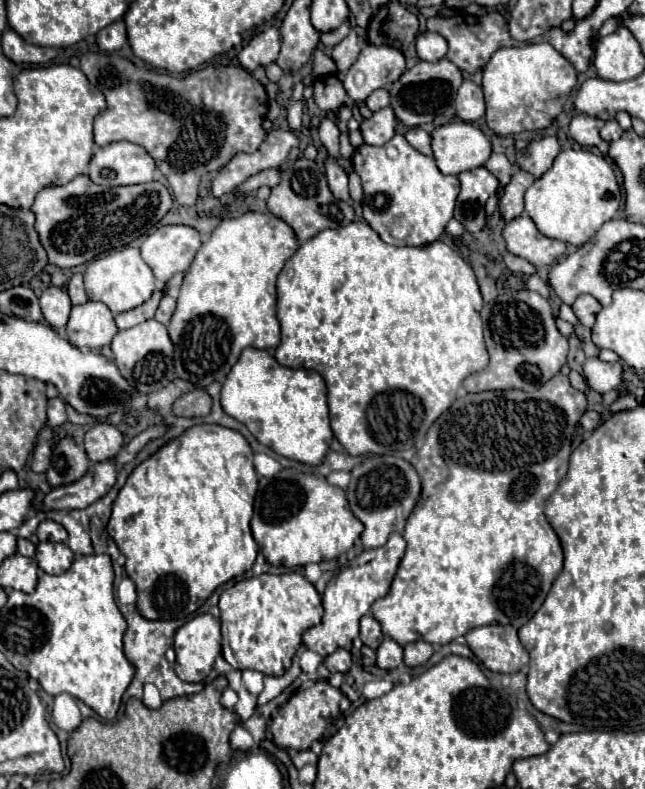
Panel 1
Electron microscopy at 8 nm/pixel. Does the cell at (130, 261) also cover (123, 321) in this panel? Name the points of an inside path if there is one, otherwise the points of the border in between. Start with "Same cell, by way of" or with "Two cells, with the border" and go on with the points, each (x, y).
Two cells, with the border (114, 316), (139, 307), (139, 305), (148, 301), (160, 286)

